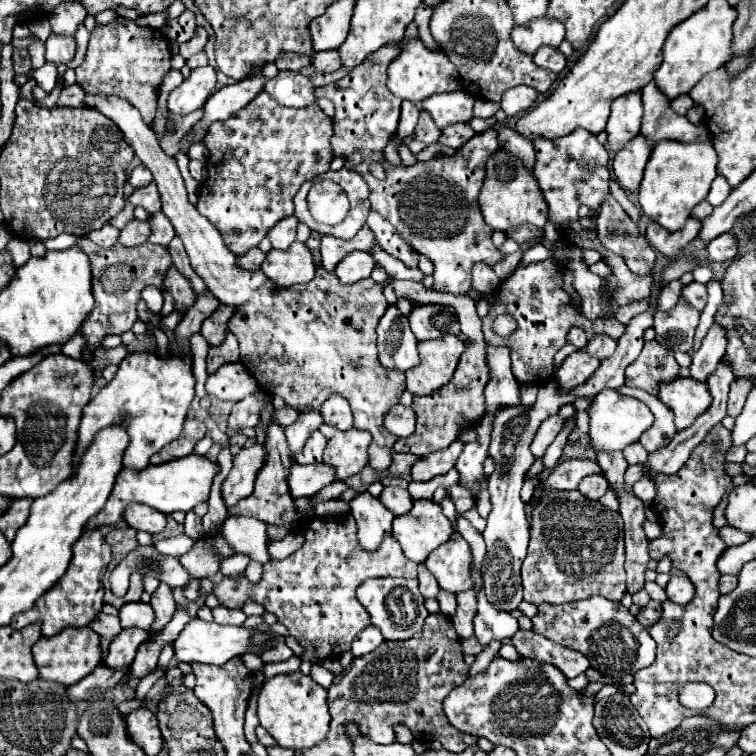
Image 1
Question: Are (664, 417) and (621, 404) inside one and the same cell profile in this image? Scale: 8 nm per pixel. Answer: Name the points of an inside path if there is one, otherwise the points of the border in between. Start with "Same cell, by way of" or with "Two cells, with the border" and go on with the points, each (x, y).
Two cells, with the border (618, 390), (623, 395), (630, 395), (643, 401), (654, 415), (655, 422), (653, 426), (643, 433), (639, 442)

